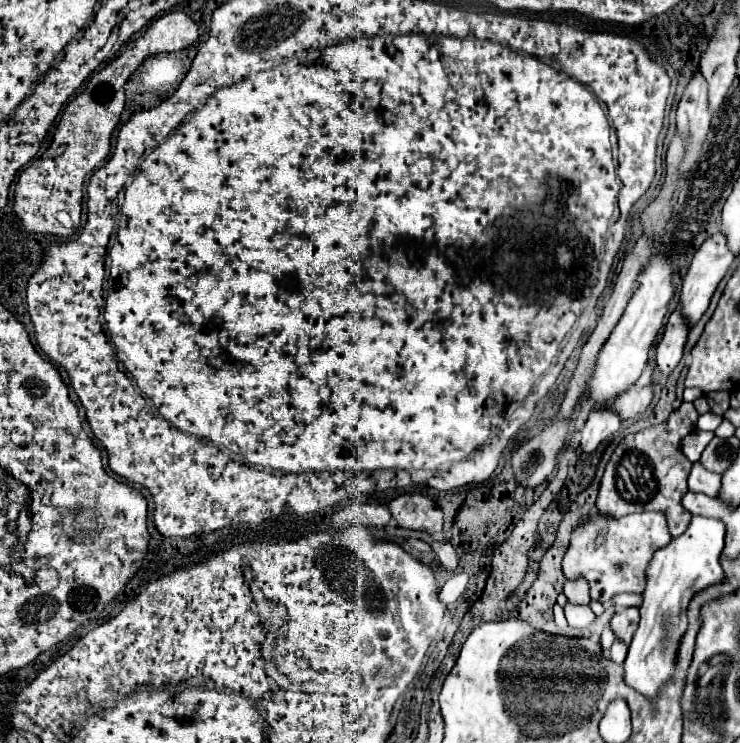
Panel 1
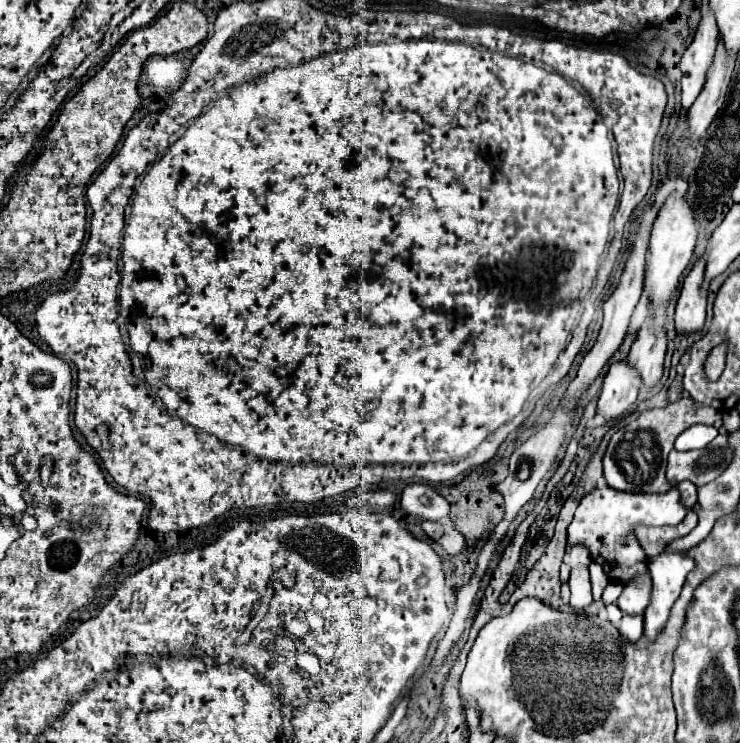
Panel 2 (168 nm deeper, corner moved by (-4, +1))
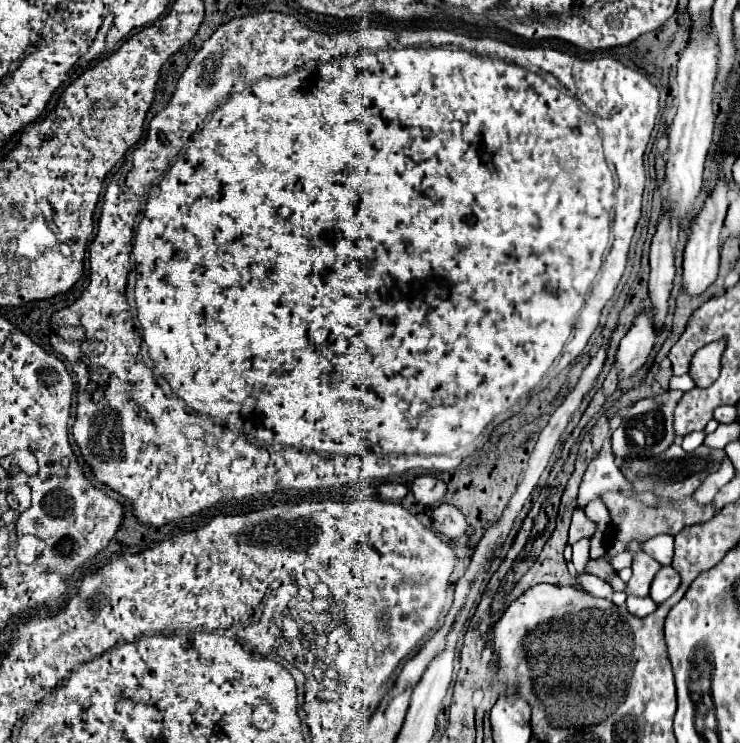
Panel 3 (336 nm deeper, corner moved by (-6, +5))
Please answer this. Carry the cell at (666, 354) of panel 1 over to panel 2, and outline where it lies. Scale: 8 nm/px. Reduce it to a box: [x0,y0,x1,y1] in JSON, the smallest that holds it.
[676,259,706,333]

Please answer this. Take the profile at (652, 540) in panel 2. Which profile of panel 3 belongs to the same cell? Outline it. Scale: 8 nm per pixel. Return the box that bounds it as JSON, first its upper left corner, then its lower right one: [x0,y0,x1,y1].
[586,443,724,581]

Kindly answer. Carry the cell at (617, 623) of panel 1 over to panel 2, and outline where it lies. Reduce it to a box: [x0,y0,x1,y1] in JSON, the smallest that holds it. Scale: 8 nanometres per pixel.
[616,573,652,615]

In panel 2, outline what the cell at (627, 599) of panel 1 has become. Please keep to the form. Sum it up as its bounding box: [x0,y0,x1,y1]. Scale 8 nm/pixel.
[602,583,622,605]

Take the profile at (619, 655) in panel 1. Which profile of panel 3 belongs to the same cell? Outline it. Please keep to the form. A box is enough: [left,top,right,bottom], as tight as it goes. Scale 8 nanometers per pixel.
[626,597,658,617]

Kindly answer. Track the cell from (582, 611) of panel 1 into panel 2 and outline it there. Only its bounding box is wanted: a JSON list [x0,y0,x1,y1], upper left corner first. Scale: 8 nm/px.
[570,567,592,613]

